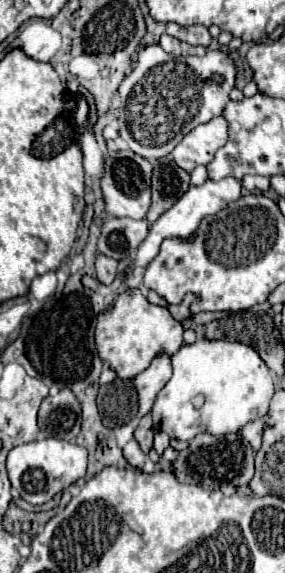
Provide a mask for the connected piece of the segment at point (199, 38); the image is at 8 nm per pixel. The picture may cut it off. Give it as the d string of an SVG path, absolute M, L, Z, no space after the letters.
M168 23L166 25L166 33L184 41L184 43L190 43L190 45L202 45L202 47L208 47L212 37L208 33L206 27L202 25L194 25L194 27L180 27L176 23Z

